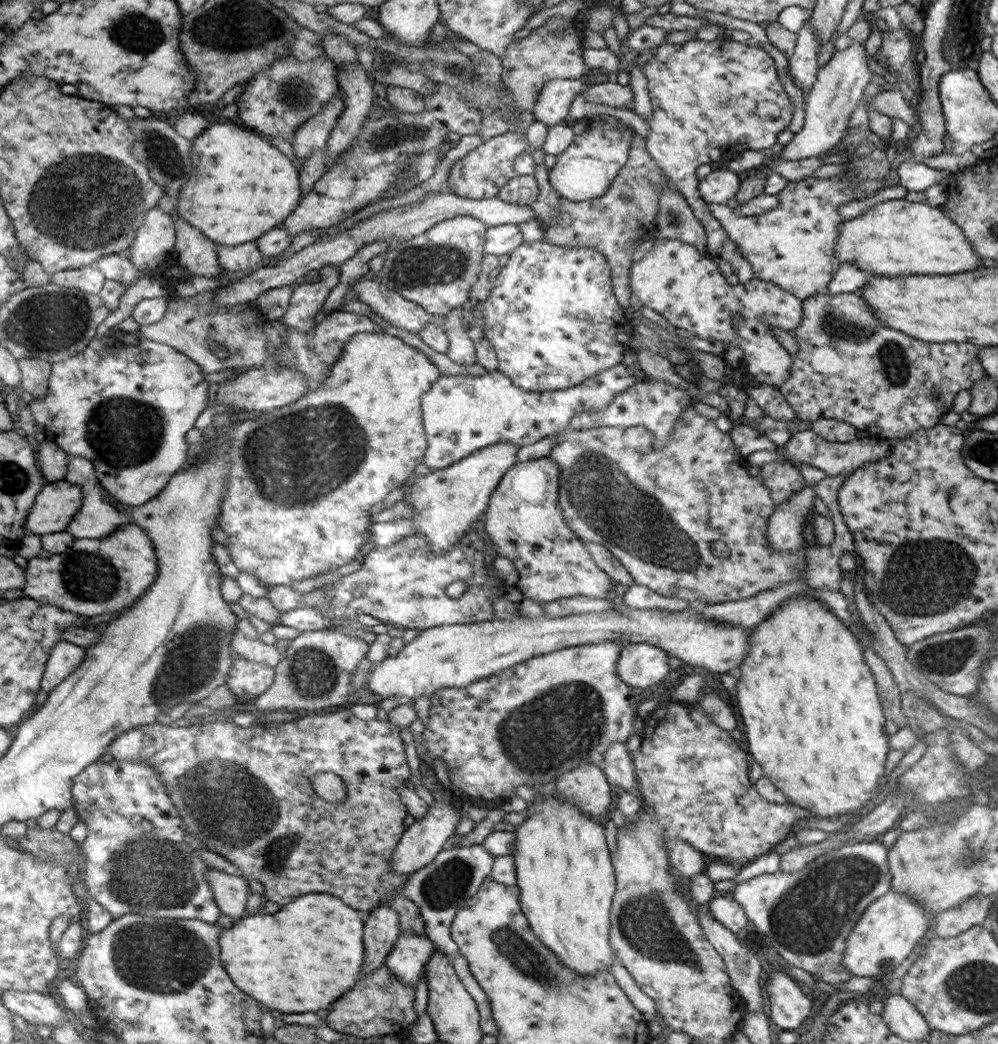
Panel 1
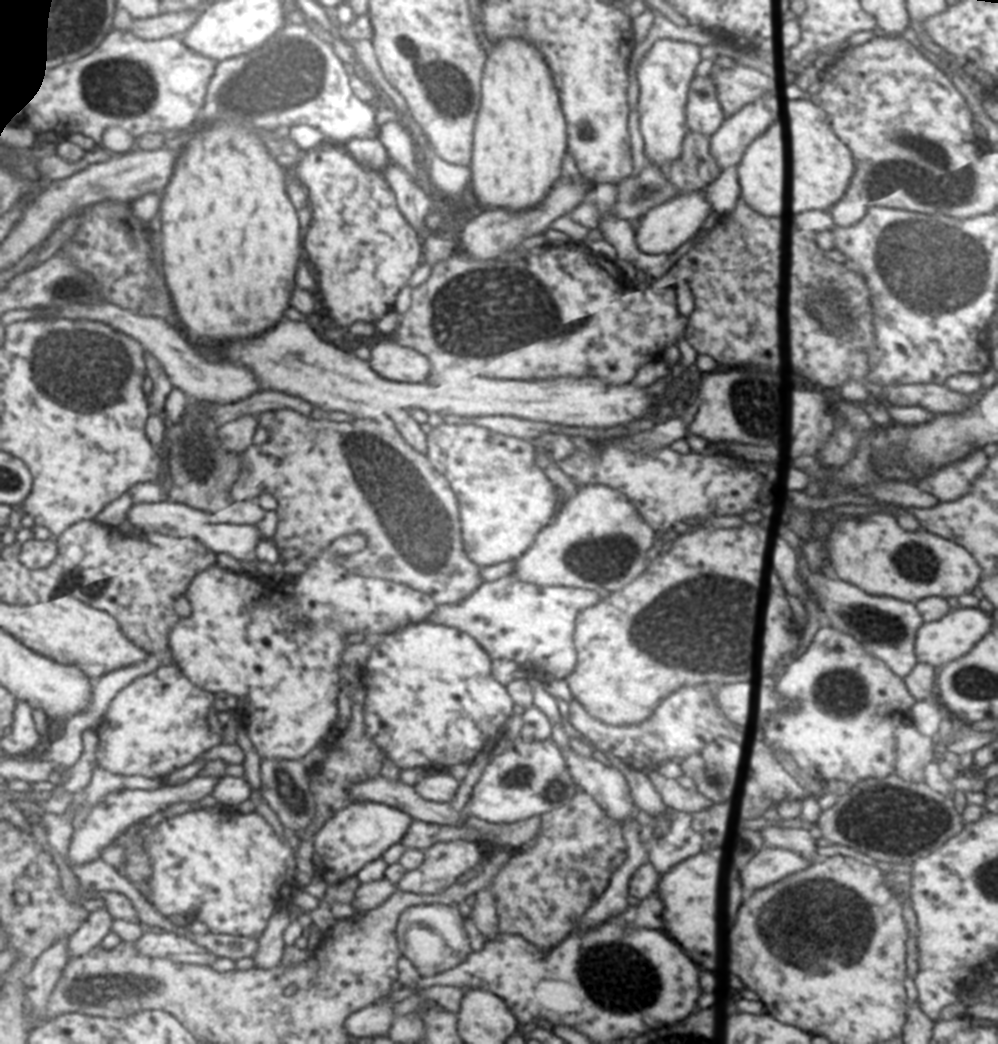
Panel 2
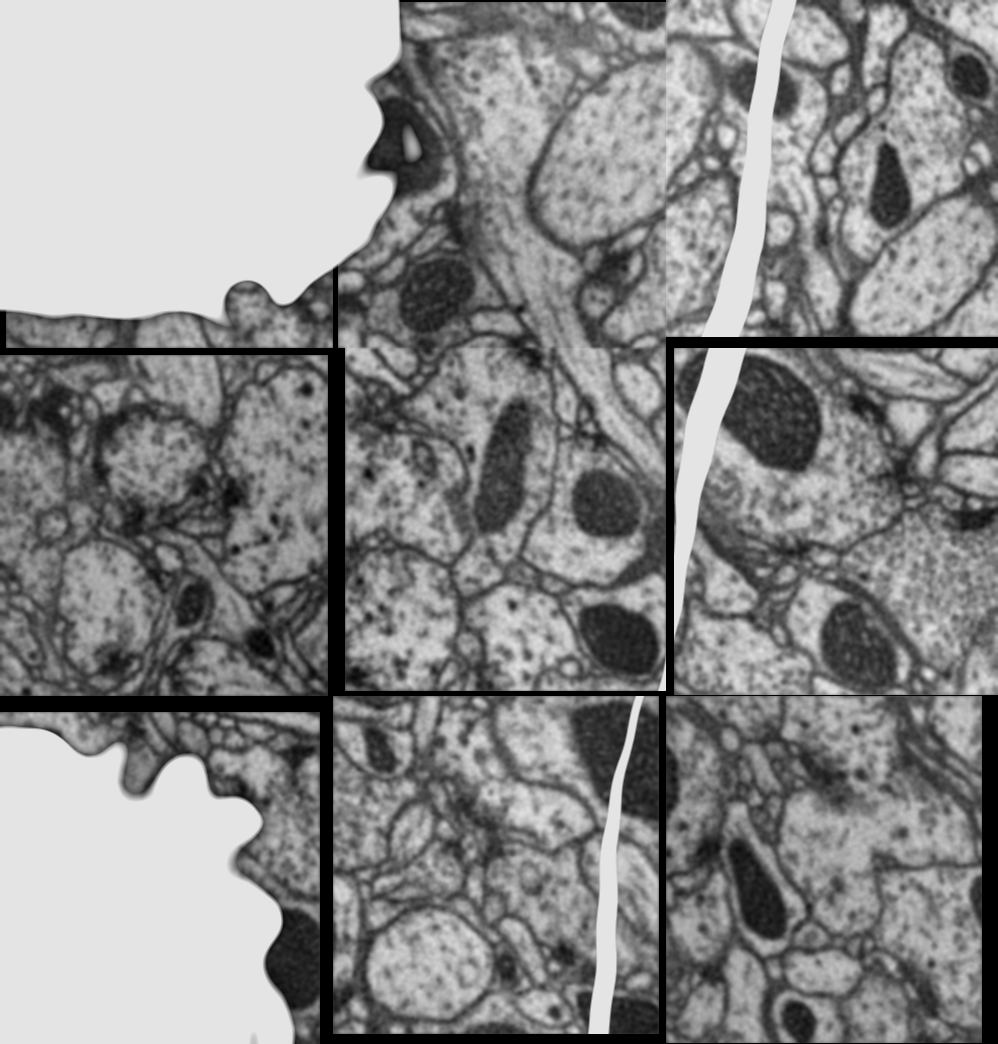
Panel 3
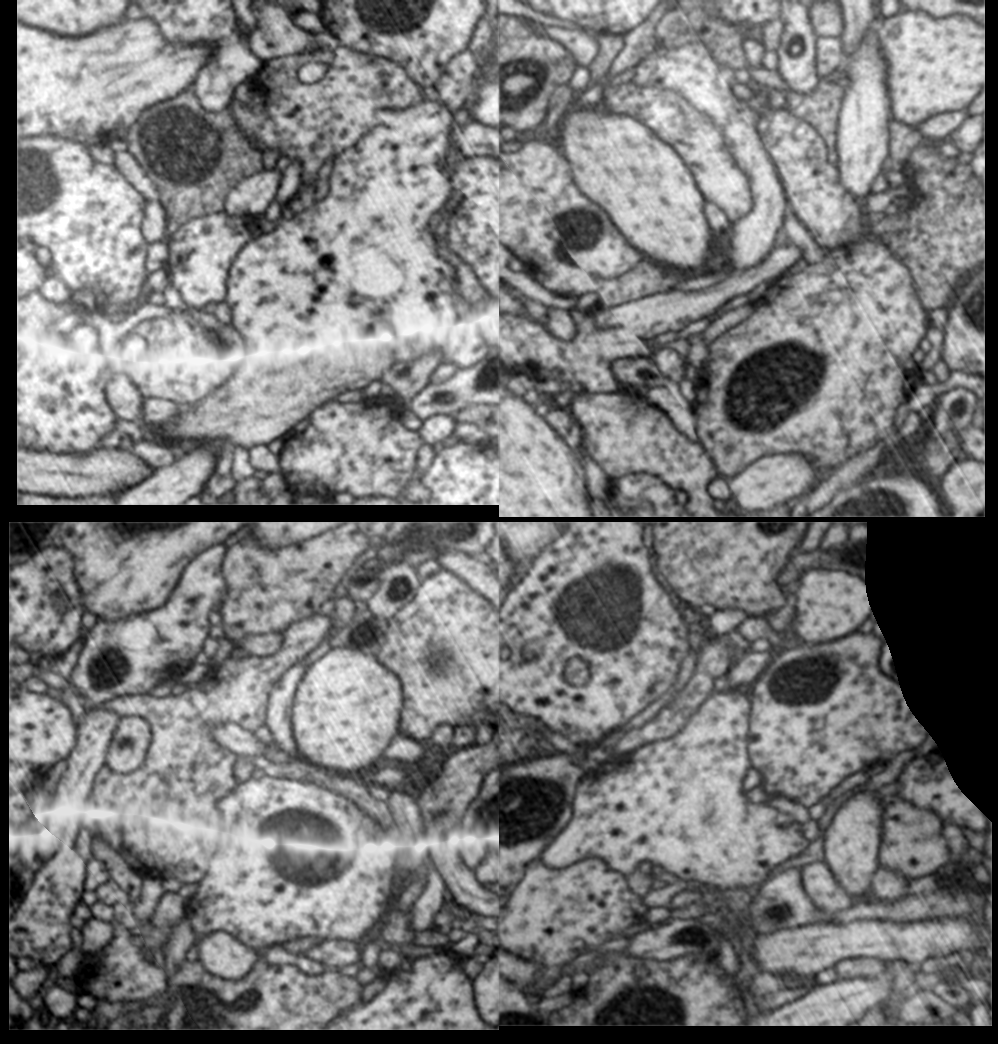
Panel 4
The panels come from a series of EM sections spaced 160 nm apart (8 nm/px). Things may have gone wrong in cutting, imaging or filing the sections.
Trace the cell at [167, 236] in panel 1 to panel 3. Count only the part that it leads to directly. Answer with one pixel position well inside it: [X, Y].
[547, 1005]

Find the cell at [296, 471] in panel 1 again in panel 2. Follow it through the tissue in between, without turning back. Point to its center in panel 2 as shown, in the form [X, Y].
[715, 608]

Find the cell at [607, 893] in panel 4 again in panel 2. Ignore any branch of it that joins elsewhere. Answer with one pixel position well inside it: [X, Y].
[667, 486]

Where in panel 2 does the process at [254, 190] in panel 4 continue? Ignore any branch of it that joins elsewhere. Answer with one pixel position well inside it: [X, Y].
[169, 518]

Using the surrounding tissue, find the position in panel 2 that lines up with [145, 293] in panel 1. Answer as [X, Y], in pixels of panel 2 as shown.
[782, 823]

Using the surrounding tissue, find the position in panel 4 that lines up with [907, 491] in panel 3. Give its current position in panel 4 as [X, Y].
[864, 254]

